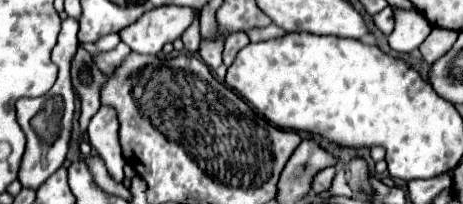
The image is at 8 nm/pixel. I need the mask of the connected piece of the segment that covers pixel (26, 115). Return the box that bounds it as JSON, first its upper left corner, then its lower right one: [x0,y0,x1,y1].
[16,18,78,188]

